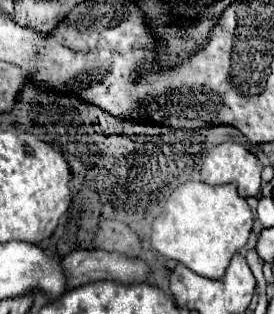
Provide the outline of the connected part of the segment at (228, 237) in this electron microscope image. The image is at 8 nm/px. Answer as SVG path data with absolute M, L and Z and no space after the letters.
M186 181L180 187L176 187L170 197L166 199L162 211L158 217L152 221L152 235L150 235L150 245L164 257L174 259L194 273L208 277L208 279L220 279L232 259L234 253L238 253L252 231L252 211L246 203L244 197L236 193L236 185L206 185L202 181Z

